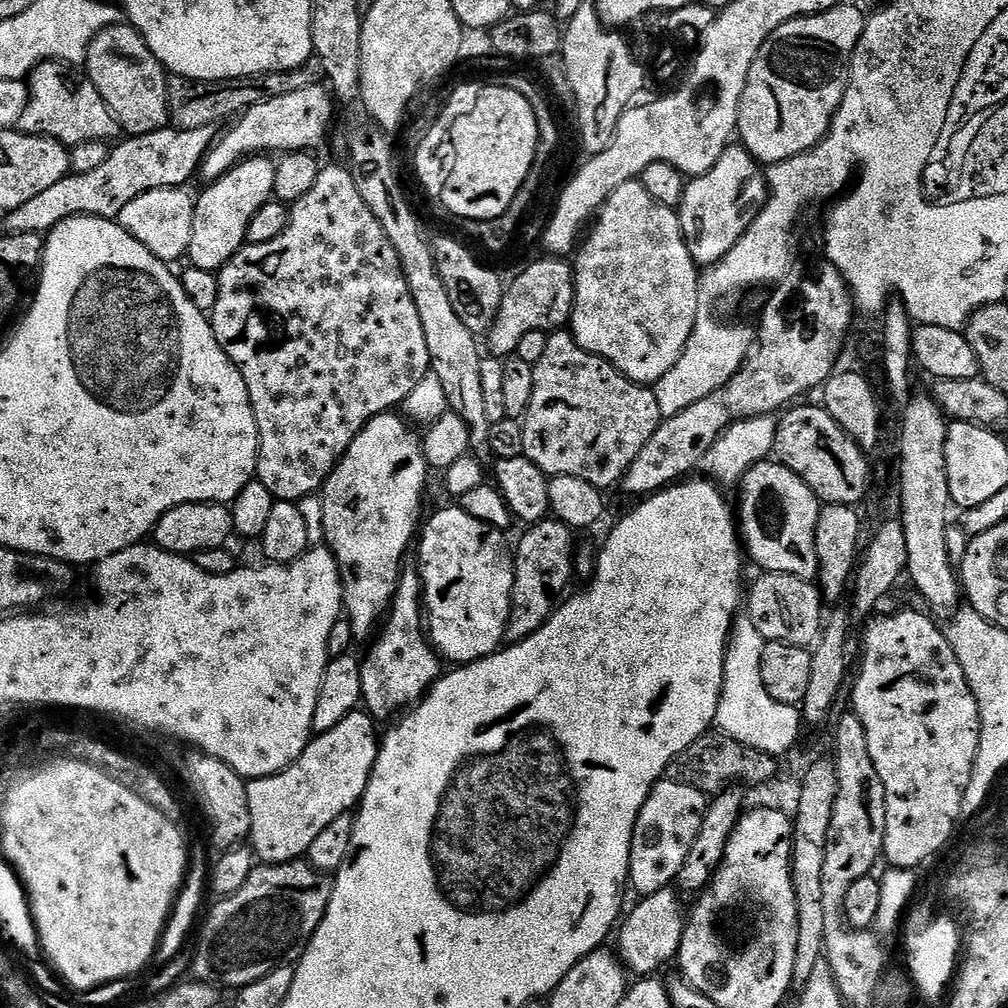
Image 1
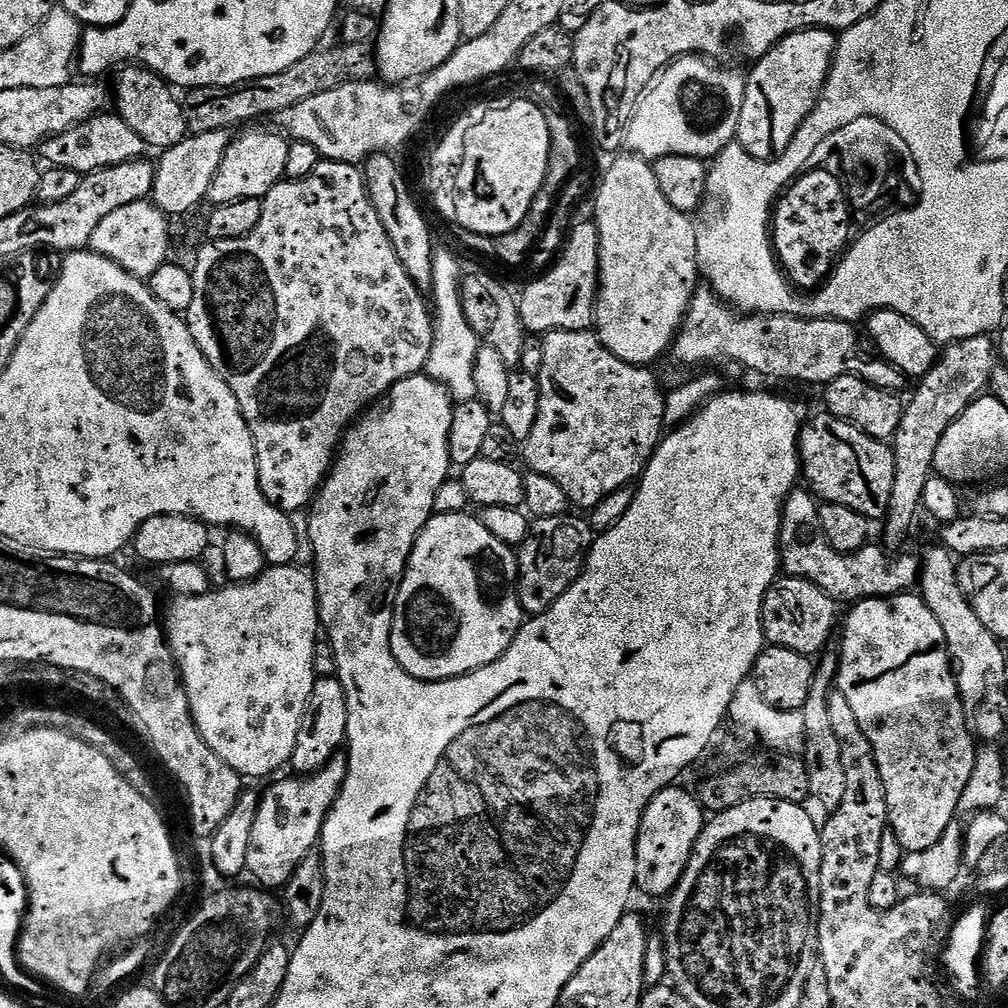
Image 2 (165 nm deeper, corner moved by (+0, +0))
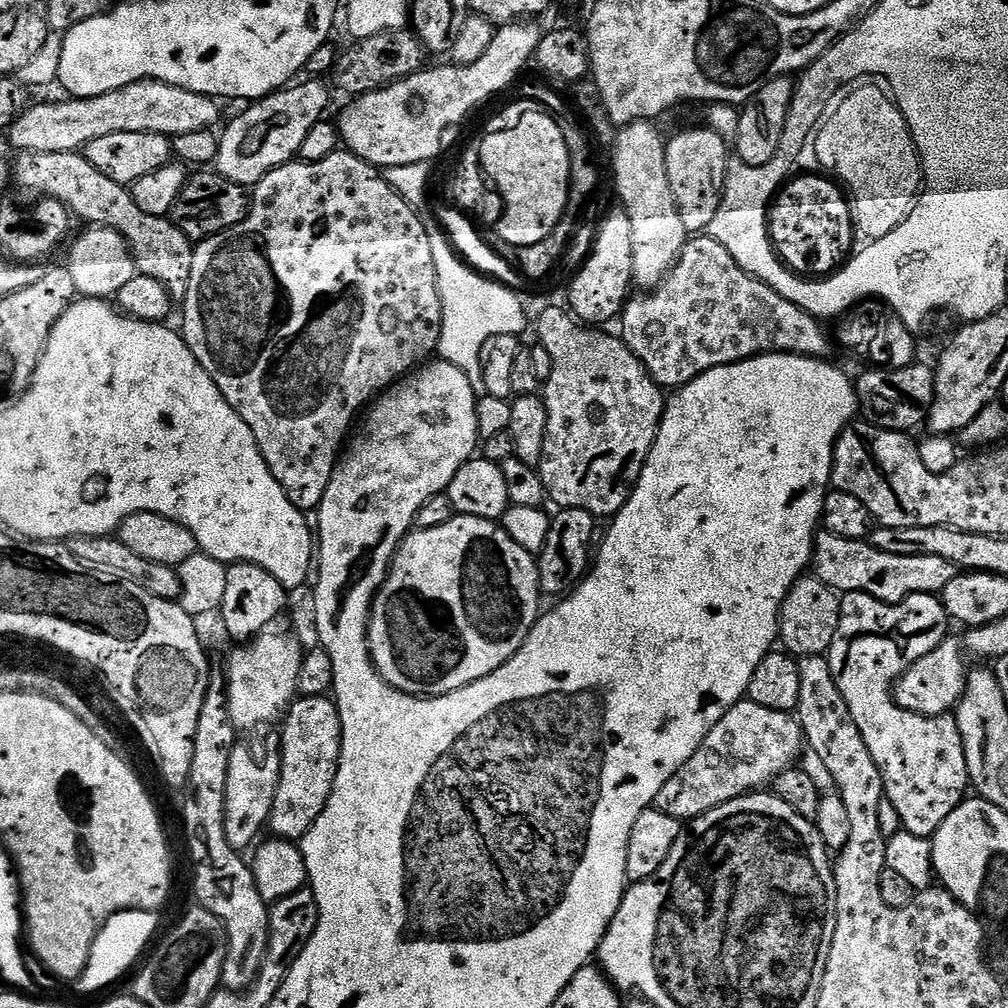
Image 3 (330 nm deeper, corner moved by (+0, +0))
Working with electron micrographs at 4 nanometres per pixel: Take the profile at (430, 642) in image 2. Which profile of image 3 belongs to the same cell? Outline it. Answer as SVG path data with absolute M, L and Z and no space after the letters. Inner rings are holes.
M456 514L450 522L442 526L409 532L397 548L392 566L388 569L388 577L384 579L384 584L376 591L376 598L372 601L372 614L368 617L368 649L380 677L399 692L425 698L445 696L494 674L494 670L501 668L523 646L528 635L532 633L532 627L542 615L540 600L542 601L542 593L537 557L533 553L522 550L522 546L518 546L518 542L514 542L514 538L510 538L510 534L506 534L504 527L497 521Z

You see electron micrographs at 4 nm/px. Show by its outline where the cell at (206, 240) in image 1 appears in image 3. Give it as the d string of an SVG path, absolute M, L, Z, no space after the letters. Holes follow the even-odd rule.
M308 79L305 84L293 83L262 100L249 103L245 107L248 109L234 117L224 133L219 133L220 145L214 168L222 178L235 184L255 186L263 176L270 174L270 170L291 164L299 157L306 134L310 134L310 129L319 120L325 119L330 93L329 85L323 79Z

